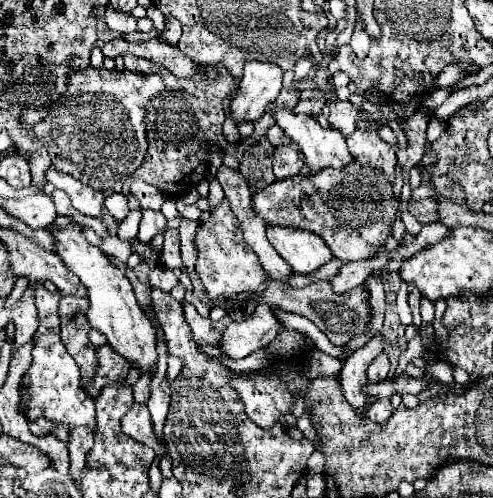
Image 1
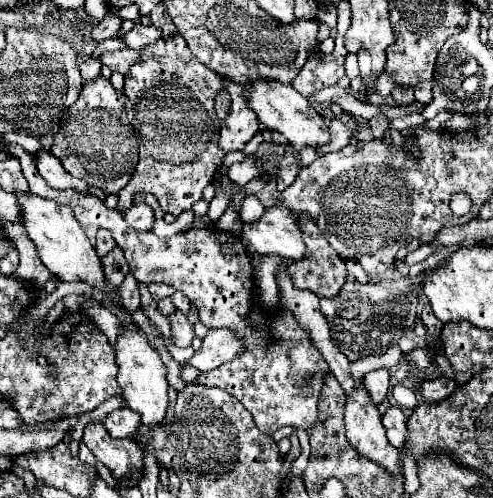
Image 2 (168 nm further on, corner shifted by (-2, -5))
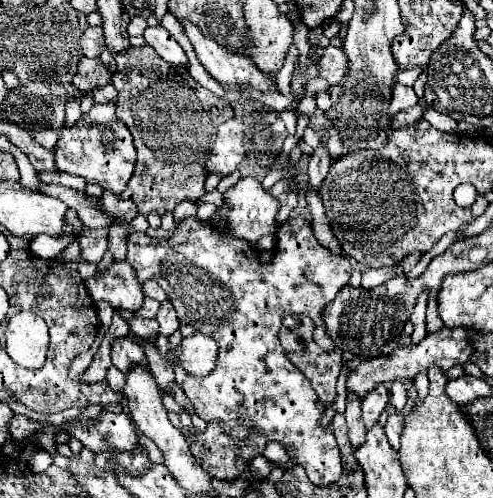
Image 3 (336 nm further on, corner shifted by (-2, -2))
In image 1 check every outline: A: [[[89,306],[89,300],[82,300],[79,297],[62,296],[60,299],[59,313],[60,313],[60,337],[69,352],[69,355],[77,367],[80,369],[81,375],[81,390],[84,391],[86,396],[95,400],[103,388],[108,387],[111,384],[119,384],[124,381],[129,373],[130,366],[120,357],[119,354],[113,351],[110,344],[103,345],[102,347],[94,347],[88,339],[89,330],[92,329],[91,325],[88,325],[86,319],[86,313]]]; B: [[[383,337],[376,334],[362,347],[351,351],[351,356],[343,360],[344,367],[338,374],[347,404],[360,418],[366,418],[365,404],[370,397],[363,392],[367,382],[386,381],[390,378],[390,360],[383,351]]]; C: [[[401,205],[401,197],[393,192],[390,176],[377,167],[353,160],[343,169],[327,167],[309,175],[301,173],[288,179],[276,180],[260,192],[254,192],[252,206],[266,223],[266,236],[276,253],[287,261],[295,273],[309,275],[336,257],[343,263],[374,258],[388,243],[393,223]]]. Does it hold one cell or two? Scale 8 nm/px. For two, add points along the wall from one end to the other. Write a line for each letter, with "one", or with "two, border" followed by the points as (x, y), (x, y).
A: two, border (96, 348), (95, 371), (91, 378), (82, 380)
B: two, border (381, 352), (366, 368), (365, 375), (368, 381)
C: two, border (266, 224), (292, 226), (313, 232), (326, 245), (334, 257)

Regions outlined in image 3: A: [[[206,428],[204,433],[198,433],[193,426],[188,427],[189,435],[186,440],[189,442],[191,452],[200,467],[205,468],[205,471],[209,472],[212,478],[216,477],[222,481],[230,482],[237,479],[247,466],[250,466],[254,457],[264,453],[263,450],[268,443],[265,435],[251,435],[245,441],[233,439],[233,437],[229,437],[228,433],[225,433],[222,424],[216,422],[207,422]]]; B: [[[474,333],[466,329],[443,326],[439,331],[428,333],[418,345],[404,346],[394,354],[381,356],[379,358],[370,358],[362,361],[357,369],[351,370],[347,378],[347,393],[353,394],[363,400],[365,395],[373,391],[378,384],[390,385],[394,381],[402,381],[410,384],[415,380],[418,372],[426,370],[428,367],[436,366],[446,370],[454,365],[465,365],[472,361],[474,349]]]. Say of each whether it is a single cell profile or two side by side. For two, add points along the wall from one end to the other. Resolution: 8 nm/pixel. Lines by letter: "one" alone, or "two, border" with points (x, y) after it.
A: one
B: one

